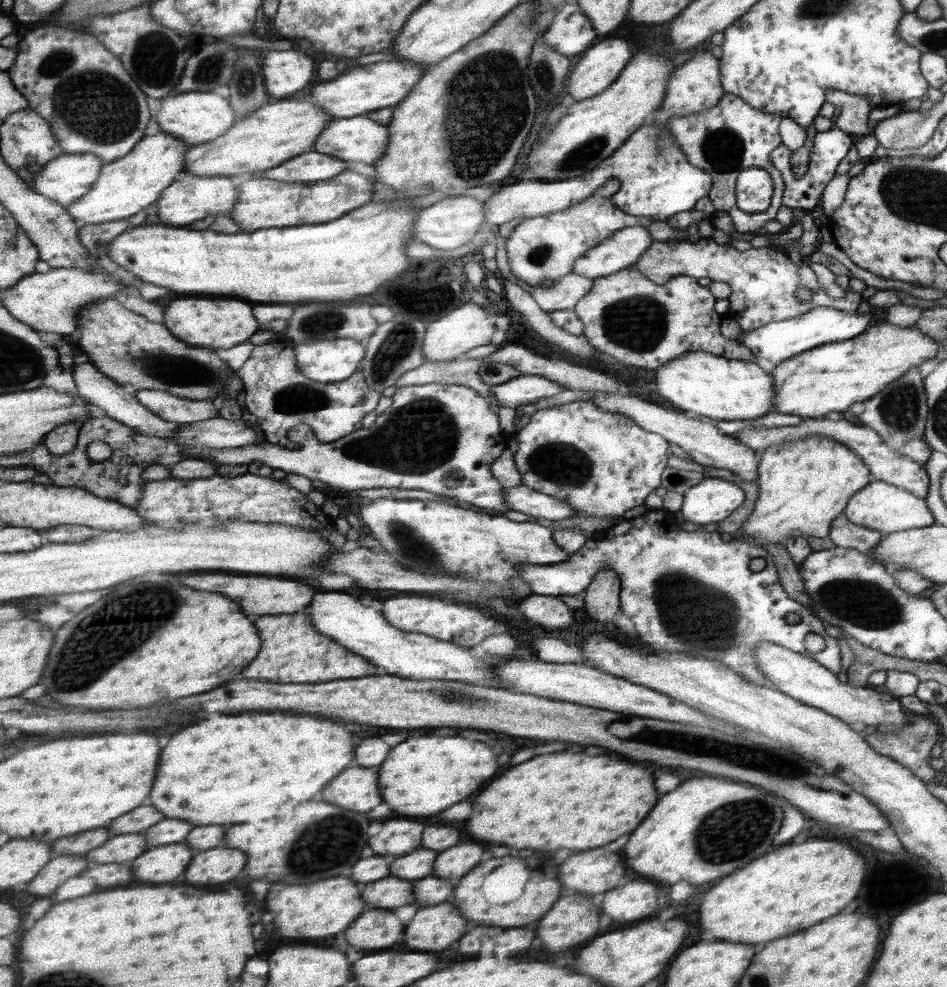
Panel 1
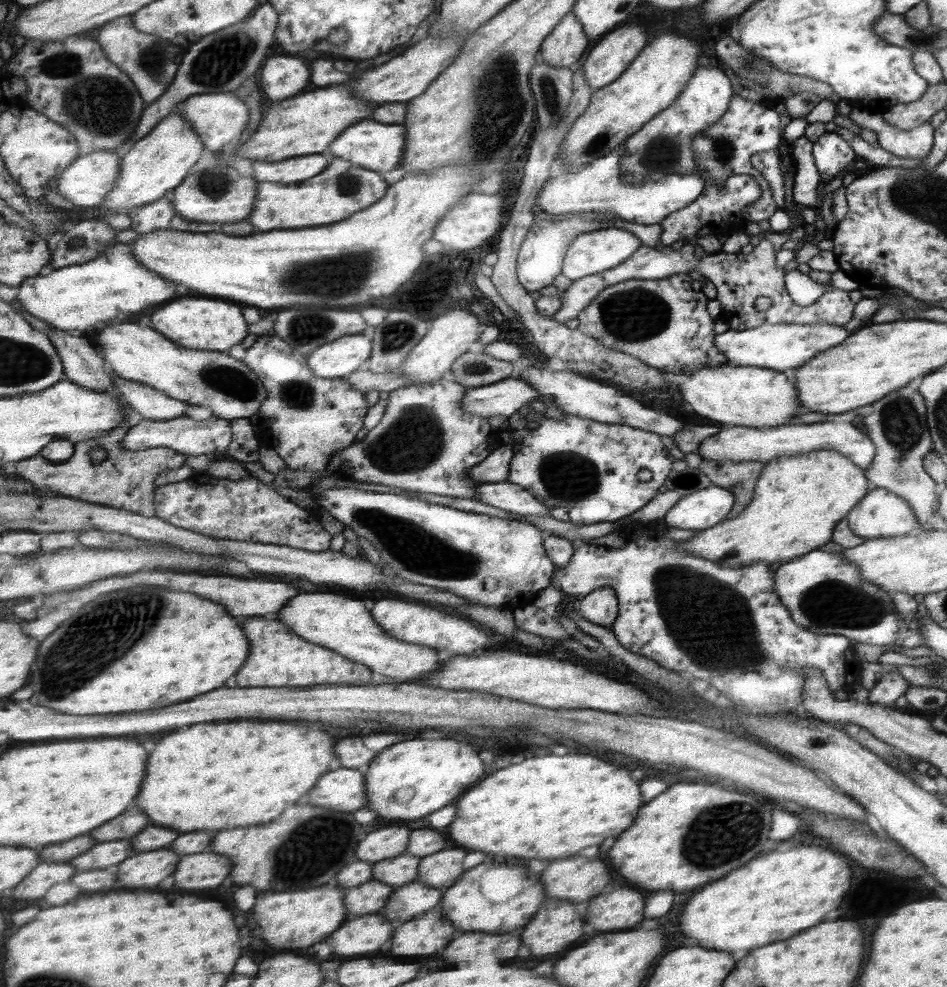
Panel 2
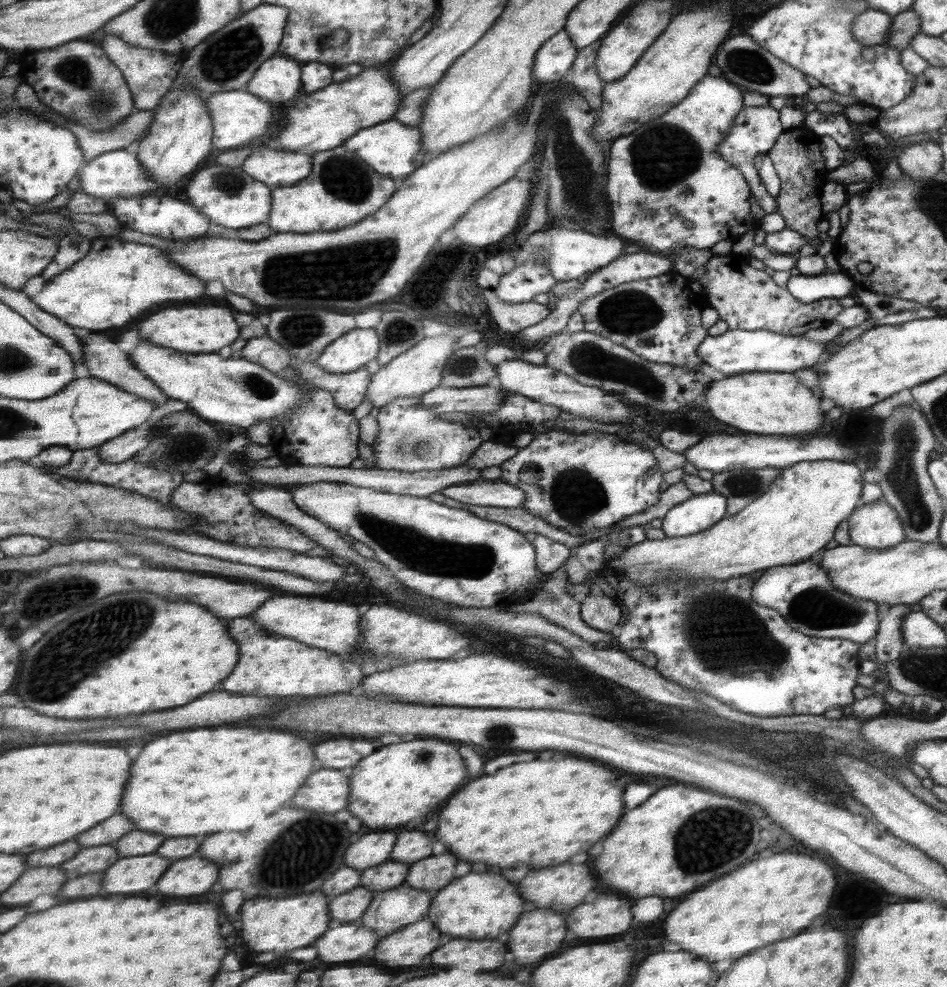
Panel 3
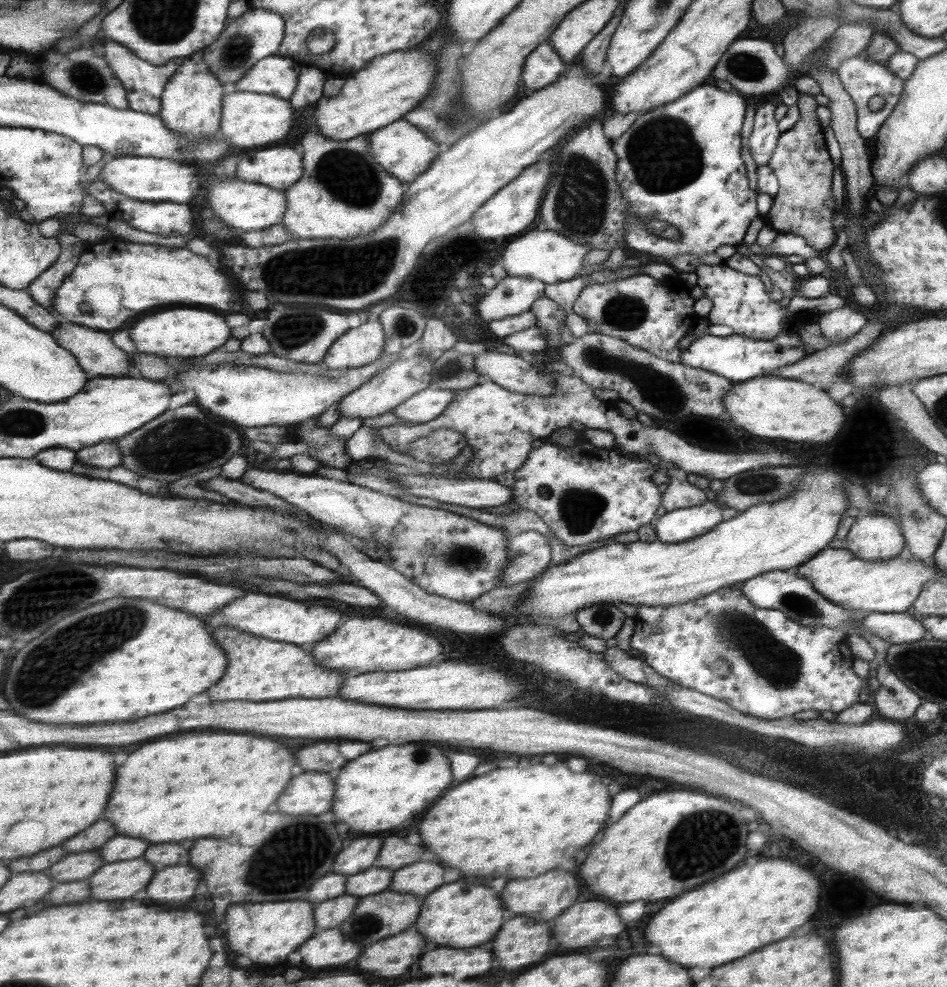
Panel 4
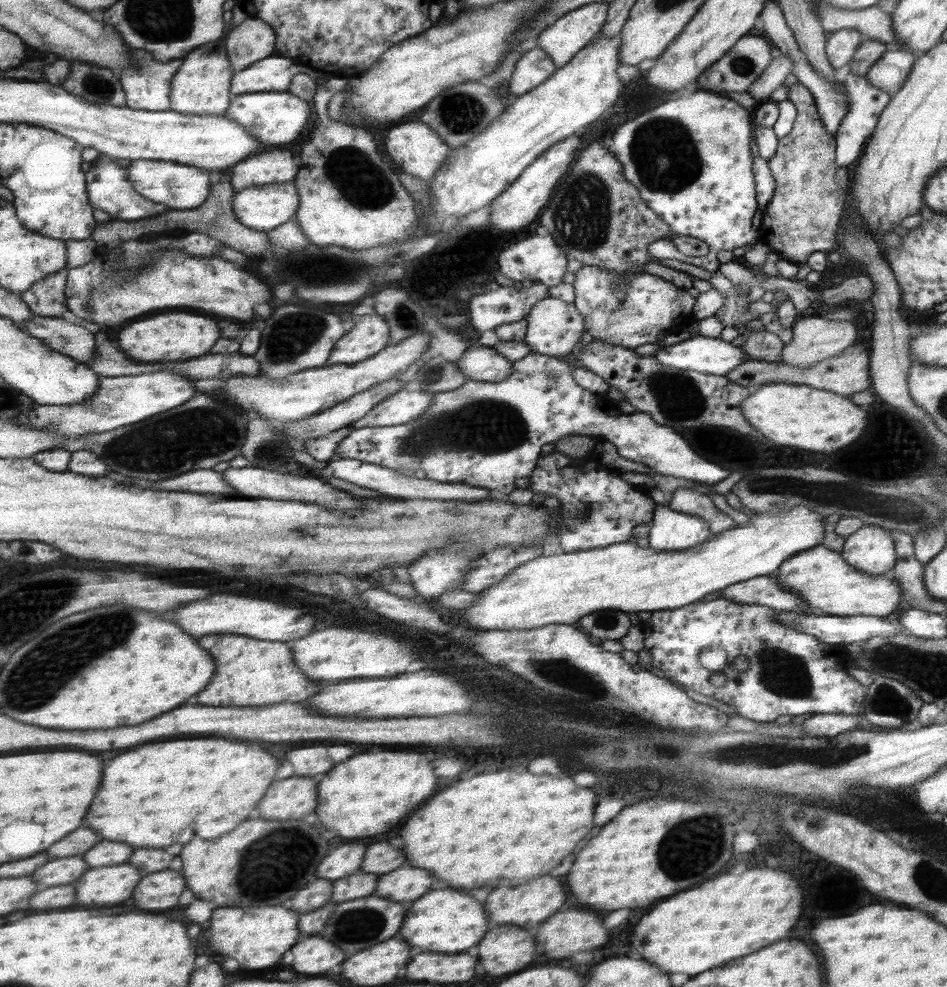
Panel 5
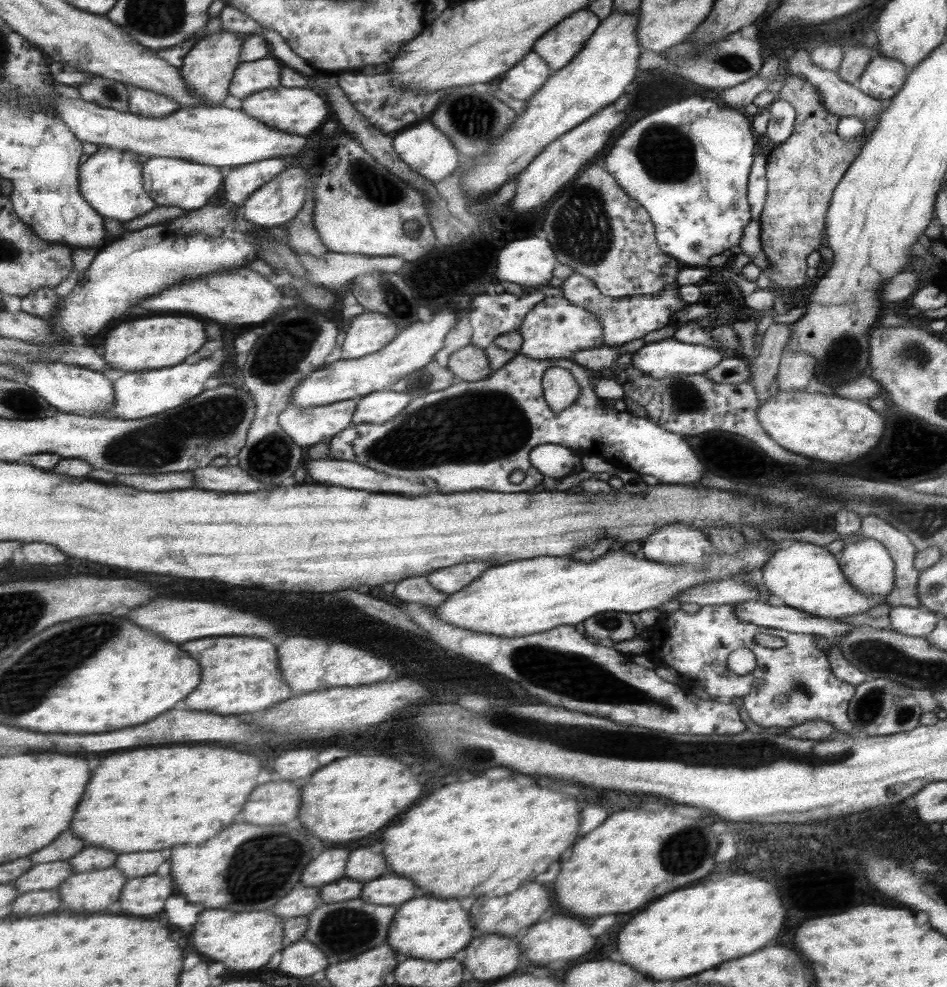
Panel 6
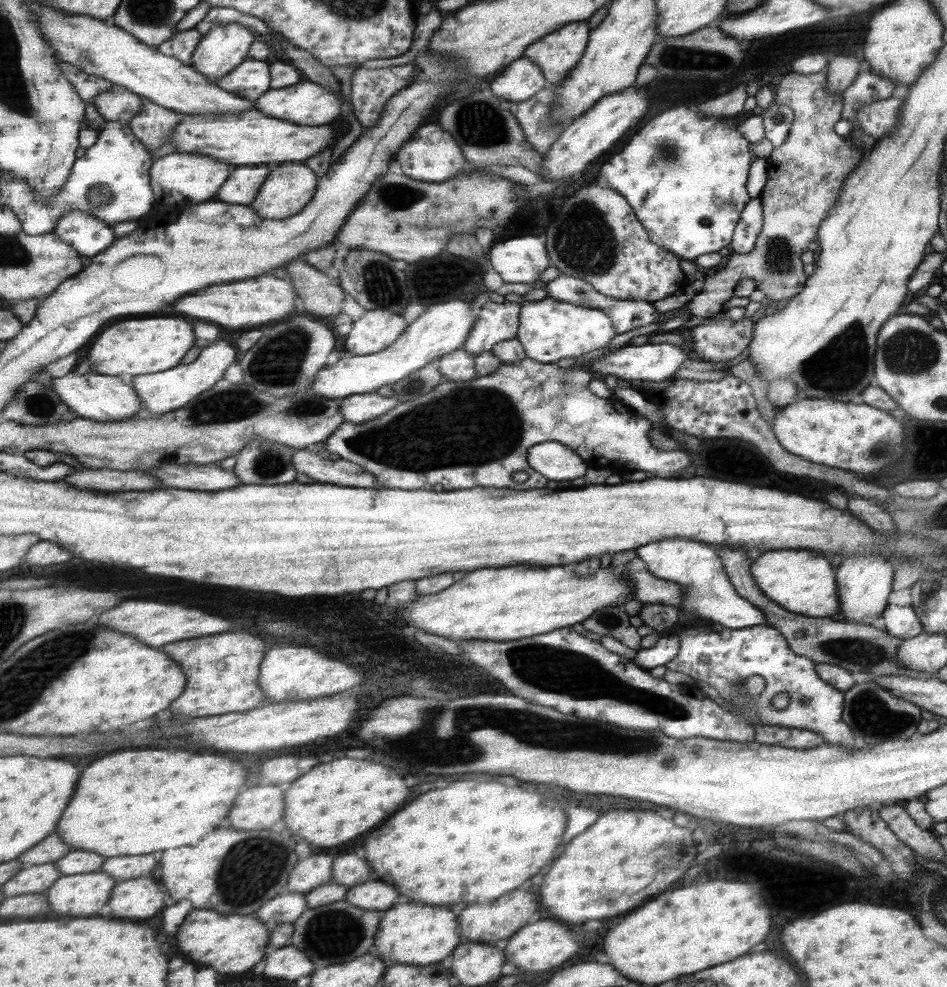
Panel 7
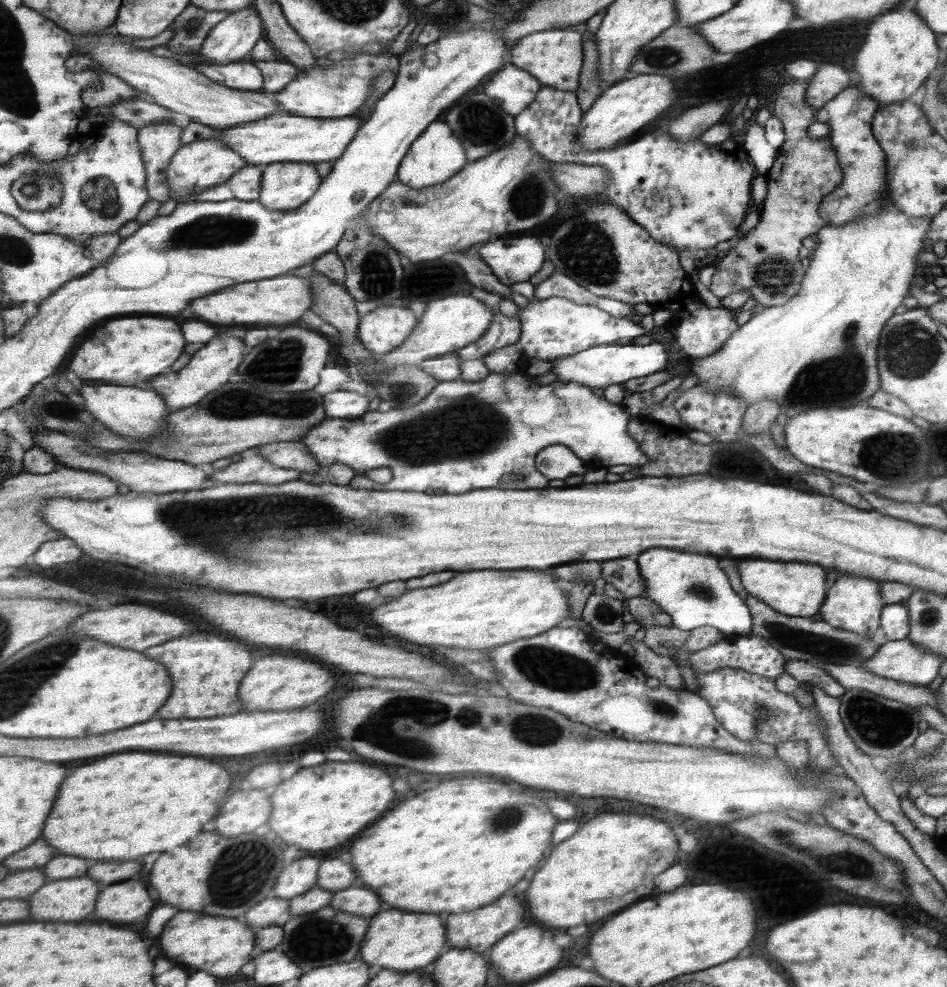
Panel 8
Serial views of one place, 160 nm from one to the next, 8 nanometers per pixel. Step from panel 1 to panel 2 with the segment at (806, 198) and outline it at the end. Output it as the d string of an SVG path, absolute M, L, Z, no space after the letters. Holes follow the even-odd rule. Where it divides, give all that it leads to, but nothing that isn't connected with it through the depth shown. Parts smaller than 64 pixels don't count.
M825 131L812 142L811 154L822 184L842 170L849 169L857 159L856 153L834 131ZM778 149L755 153L750 158L751 166L762 174L766 180L770 193L773 195L773 201L781 209L785 202L785 189L783 188L783 176L779 172L780 153Z

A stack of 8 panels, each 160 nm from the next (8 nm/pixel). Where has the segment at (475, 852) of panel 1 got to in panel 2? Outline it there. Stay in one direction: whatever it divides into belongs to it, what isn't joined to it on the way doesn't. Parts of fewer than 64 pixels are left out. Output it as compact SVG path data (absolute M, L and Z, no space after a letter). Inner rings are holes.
M443 850L429 858L423 858L419 866L419 882L433 888L451 888L465 872L465 856L467 852L463 850Z

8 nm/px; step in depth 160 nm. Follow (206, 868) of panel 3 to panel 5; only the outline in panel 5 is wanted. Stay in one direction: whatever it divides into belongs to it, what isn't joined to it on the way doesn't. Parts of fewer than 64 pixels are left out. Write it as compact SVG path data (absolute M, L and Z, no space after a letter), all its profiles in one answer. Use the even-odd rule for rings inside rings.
M167 870L159 874L149 874L143 878L133 894L135 906L147 912L165 912L177 906L187 882L183 874Z

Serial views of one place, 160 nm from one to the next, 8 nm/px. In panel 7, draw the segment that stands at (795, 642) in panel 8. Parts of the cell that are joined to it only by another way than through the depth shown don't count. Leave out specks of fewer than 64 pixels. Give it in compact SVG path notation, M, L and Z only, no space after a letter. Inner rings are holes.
M717 546L719 558L722 559L723 566L726 566L726 574L737 593L744 599L753 603L755 607L762 611L765 618L764 624L774 628L786 639L787 646L797 655L803 655L815 663L832 664L844 668L851 674L874 674L881 675L914 675L913 670L904 670L898 660L896 660L896 650L901 638L895 638L886 631L881 631L867 624L855 624L853 622L841 622L830 617L809 618L800 614L795 614L783 607L777 606L770 598L759 590L755 581L751 578L749 565L751 562L745 560L744 548L727 548Z

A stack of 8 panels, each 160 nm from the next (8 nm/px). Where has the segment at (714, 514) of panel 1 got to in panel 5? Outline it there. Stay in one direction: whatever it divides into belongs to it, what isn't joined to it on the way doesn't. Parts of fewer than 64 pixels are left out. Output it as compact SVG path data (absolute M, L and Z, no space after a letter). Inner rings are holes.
M655 505L649 524L647 546L653 550L687 550L692 546L709 542L713 537L709 526L701 518L672 511L661 505Z

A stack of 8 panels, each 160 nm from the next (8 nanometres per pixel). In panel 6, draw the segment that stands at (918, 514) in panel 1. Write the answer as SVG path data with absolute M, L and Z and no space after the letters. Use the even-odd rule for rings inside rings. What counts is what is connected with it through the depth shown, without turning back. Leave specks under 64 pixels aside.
M864 538L851 543L846 541L841 552L837 555L837 562L841 565L846 581L864 596L878 596L885 600L894 588L894 560L881 542L872 538Z

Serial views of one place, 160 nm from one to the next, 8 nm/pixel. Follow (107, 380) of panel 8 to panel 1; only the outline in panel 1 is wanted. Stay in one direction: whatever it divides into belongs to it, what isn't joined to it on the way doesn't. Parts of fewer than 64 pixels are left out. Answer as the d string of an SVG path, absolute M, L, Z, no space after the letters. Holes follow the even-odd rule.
M181 298L165 310L165 324L183 342L203 348L229 350L247 342L257 330L259 322L253 314L253 306L239 300L209 300L209 298Z

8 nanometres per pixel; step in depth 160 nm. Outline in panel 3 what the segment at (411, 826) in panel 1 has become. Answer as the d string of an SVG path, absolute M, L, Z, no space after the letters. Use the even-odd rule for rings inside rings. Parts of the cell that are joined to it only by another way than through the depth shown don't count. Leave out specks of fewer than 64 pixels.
M375 832L361 838L361 844L353 844L345 854L345 864L355 870L367 870L383 864L397 842L397 836L391 832Z

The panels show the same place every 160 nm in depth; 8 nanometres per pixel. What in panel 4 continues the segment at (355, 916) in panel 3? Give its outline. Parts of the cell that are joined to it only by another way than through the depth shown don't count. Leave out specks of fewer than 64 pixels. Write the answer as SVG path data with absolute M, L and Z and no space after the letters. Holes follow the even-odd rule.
M345 894L319 904L317 910L315 910L315 926L319 930L337 928L339 922L347 920L353 914L353 910L355 910L359 899L359 897Z

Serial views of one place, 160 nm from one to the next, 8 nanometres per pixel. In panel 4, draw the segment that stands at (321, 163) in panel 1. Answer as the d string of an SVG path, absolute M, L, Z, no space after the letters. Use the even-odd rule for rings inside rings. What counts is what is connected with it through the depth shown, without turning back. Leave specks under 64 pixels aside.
M267 148L239 162L238 176L245 182L255 182L274 189L286 191L301 180L304 162L301 154L293 148Z

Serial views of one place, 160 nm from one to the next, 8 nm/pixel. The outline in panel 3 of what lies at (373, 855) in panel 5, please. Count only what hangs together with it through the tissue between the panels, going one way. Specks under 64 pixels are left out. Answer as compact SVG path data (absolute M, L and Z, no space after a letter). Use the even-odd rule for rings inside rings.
M403 832L397 838L395 856L391 856L391 860L395 858L397 862L413 864L413 862L419 862L423 858L429 858L431 854L433 854L433 842L427 838L427 834L423 834L423 832Z

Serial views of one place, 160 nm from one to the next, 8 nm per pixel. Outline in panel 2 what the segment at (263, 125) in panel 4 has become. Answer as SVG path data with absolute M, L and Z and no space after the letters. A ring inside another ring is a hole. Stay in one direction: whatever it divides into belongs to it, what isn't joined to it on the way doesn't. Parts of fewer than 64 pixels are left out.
M196 94L187 98L178 108L179 112L188 118L188 121L202 136L206 147L213 153L220 153L236 144L251 120L249 106L235 94Z

